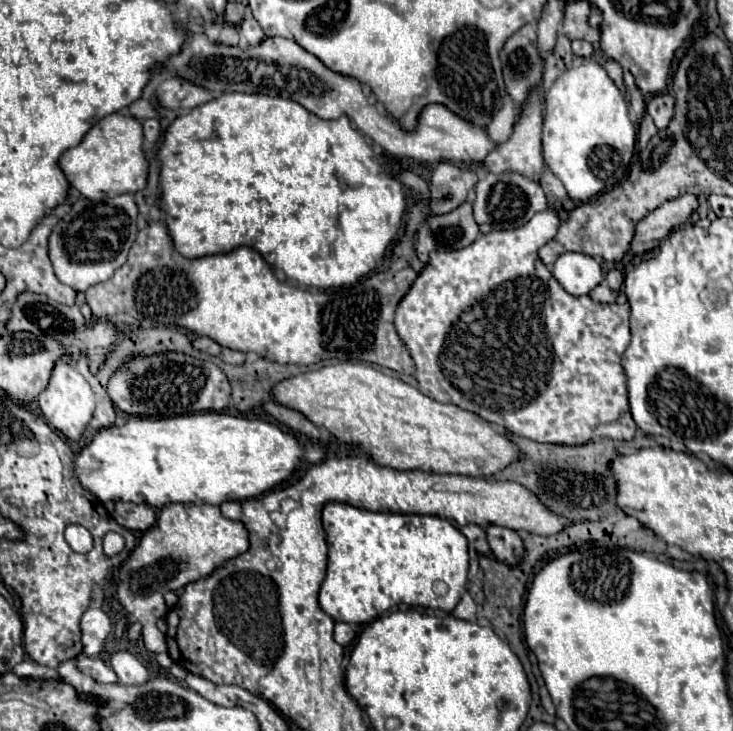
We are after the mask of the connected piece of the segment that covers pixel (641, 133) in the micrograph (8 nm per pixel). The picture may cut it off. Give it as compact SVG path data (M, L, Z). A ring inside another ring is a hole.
M644 115L642 121L640 121L640 129L638 129L637 143L640 149L644 149L648 145L648 141L658 133L654 121L650 119L650 115Z

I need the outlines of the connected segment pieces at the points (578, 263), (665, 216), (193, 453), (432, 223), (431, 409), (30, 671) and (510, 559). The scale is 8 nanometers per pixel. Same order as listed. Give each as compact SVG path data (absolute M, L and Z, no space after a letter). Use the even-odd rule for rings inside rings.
M562 253L552 273L570 295L586 295L602 281L600 263L584 253Z
M680 195L666 201L638 223L634 239L630 243L630 251L642 255L650 249L656 249L676 225L682 225L690 219L694 209L698 209L696 195Z
M200 411L194 415L176 415L176 417L130 417L124 425L110 425L98 429L98 433L92 437L92 441L74 457L74 475L82 483L84 489L88 489L94 497L98 497L102 503L108 501L126 501L126 503L136 503L136 505L150 505L150 507L164 507L168 503L208 503L208 505L220 505L224 501L242 501L256 497L264 491L270 491L272 487L280 485L284 479L288 479L294 469L300 465L302 457L302 447L298 445L296 437L292 433L284 433L280 427L266 423L262 419L246 419L246 417L236 417L228 413L212 413L212 411Z
M462 203L462 207L446 213L428 217L418 231L416 253L420 261L428 261L428 253L434 249L462 249L478 237L478 223L472 217L472 203Z
M360 363L326 365L278 381L270 397L324 427L342 443L362 447L378 465L398 471L434 471L484 477L516 457L514 445L478 415L438 403L416 387Z
M25 659L14 666L12 672L22 678L59 680L57 669L40 665L30 659Z
M494 523L486 525L484 531L486 531L486 539L488 539L488 545L490 545L494 557L500 561L506 561L510 565L516 565L524 551L520 535L512 529L506 529L506 527L500 527Z

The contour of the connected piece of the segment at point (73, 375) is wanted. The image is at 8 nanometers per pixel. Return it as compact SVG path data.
M60 359L54 363L48 387L38 395L38 405L44 413L44 419L50 423L50 427L62 431L70 439L80 439L82 431L86 429L88 421L92 419L96 399L94 399L94 393L92 393L88 381L78 373L78 369L72 363Z

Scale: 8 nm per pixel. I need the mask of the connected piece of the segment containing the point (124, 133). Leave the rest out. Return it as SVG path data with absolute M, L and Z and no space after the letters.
M112 113L90 127L80 145L66 149L58 167L62 169L68 183L88 199L104 199L120 193L136 193L146 187L148 163L142 153L142 125L130 115Z

